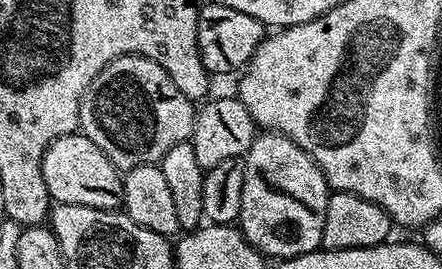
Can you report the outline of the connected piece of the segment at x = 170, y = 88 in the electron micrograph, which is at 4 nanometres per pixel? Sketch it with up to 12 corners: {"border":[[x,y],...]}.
{"border":[[123,55],[85,89],[79,131],[120,172],[195,131],[157,61]]}

